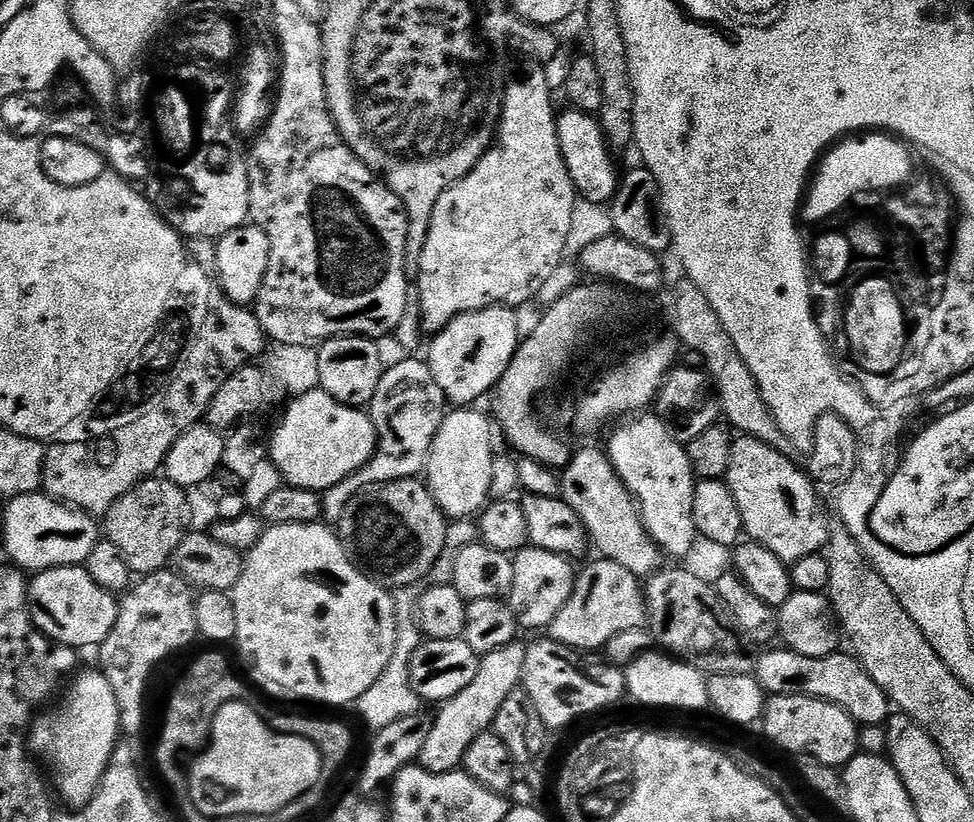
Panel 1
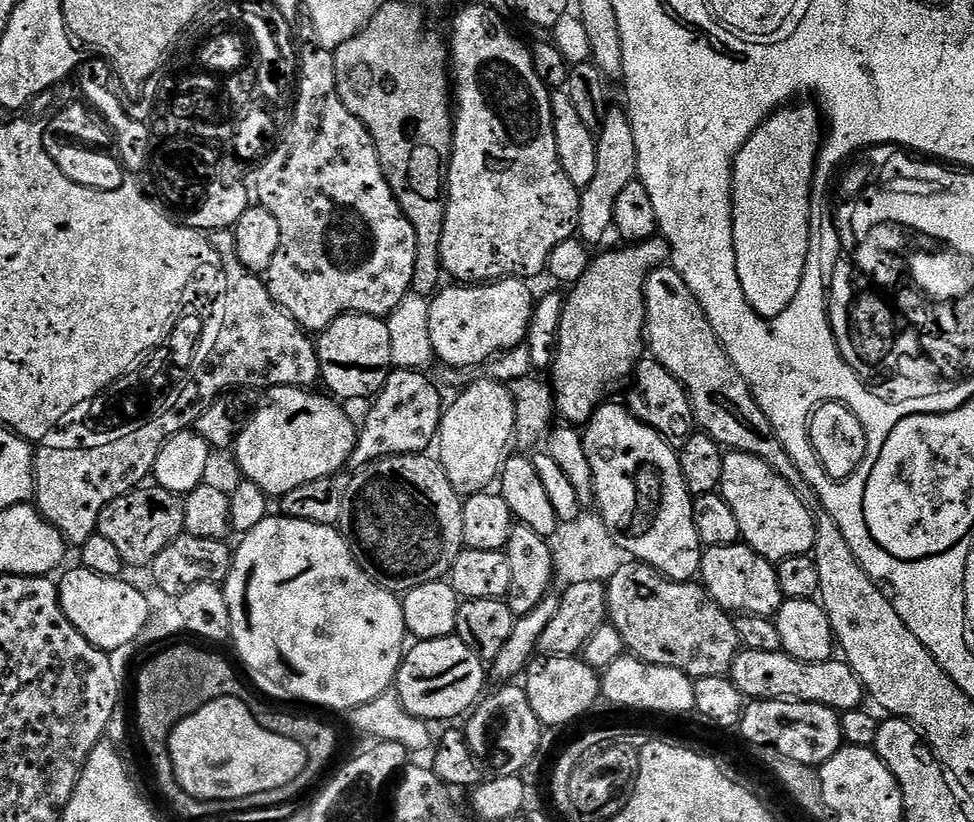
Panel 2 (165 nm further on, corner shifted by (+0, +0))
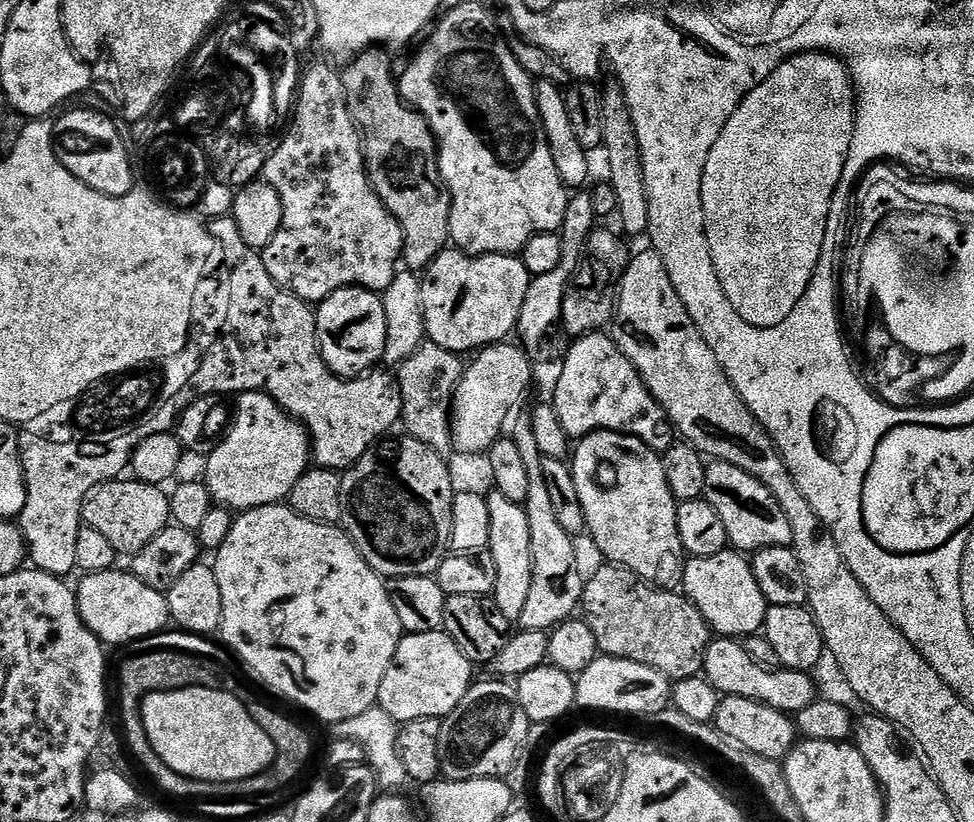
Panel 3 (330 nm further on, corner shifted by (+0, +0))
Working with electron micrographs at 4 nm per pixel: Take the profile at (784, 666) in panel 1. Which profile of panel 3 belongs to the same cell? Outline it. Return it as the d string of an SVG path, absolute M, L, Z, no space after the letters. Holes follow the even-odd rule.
M716 638L709 644L704 659L702 673L705 680L718 690L721 697L741 696L754 702L762 702L766 706L774 706L774 710L795 714L806 710L818 699L816 684L807 671L788 669L783 666L767 668L758 666L750 654L746 654L743 643L736 638Z

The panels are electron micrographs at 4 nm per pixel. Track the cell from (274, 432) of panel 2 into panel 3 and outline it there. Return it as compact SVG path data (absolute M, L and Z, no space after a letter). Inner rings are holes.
M264 391L242 392L236 401L235 416L224 439L206 458L208 469L202 480L208 494L219 507L229 510L261 508L287 501L294 482L310 467L308 429Z

